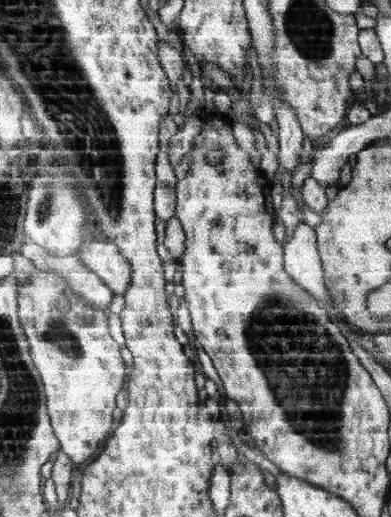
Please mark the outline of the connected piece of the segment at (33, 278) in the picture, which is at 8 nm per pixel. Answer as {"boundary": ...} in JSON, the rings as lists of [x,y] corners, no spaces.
{"boundary":[[[37,269],[29,275],[26,283],[18,288],[18,303],[20,323],[25,329],[30,342],[32,359],[39,364],[39,372],[43,382],[47,384],[48,412],[60,447],[74,464],[82,465],[85,460],[97,454],[101,442],[113,432],[113,412],[118,407],[118,394],[125,386],[125,360],[121,356],[121,346],[111,336],[109,316],[103,309],[96,309],[85,300],[83,295],[75,292],[74,288],[56,272]]]}

